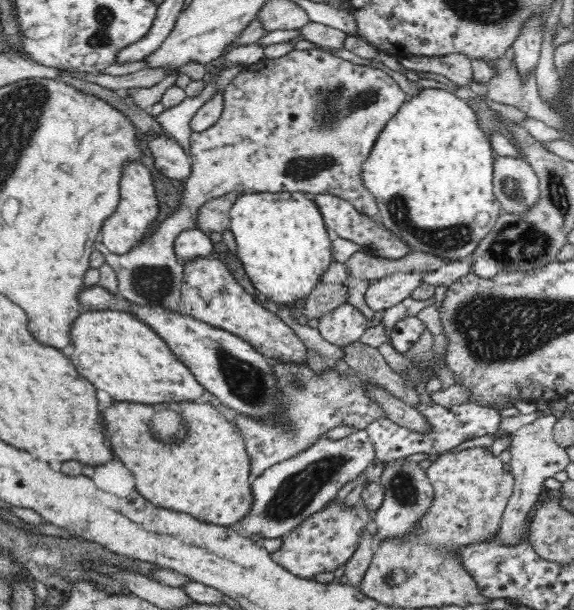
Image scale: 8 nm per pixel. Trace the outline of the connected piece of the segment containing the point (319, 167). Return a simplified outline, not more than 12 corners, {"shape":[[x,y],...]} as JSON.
{"shape":[[322,49],[244,67],[190,136],[183,201],[105,256],[179,310],[173,242],[228,193],[331,194],[381,222],[362,165],[408,96]]}

